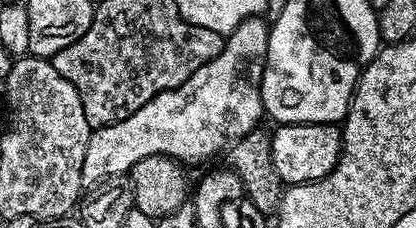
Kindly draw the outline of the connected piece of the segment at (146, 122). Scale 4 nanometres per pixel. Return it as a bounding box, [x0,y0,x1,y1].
[81,17,269,189]

